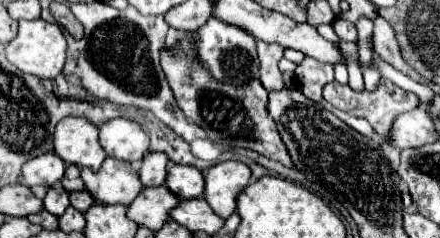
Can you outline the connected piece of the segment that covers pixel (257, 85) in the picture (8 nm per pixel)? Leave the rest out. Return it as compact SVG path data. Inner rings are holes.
M191 35L183 37L177 49L173 51L163 49L161 65L169 79L169 87L173 89L179 109L191 123L197 123L213 143L229 145L229 147L245 147L265 155L267 159L275 159L285 167L293 167L291 157L275 129L275 121L267 111L267 91L285 89L283 75L277 67L279 59L283 57L283 47L257 43L257 51L261 59L261 71L259 71L261 81L251 81L251 85L245 85L243 89L235 89L233 85L219 85L217 81L211 81L211 77L207 77L207 73L203 73L203 69L199 69L199 65L191 61Z

